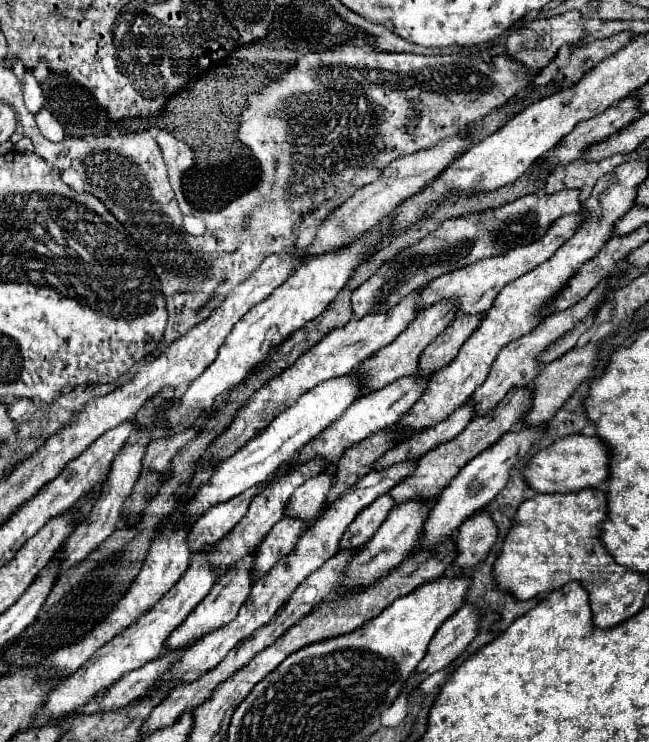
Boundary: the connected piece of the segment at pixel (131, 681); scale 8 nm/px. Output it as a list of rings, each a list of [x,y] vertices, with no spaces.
[[[168,650],[160,658],[144,664],[138,670],[132,670],[130,674],[124,674],[116,684],[112,684],[102,700],[98,702],[98,712],[108,712],[108,710],[118,710],[122,706],[128,706],[128,702],[134,702],[144,694],[148,686],[154,684],[156,678],[160,678],[164,672],[170,670],[172,662],[178,660],[178,654],[184,650]]]

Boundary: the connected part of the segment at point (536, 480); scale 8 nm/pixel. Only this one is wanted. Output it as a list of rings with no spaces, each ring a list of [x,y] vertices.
[[[570,434],[548,448],[542,448],[536,452],[528,464],[522,468],[522,476],[528,484],[528,488],[536,492],[578,492],[584,488],[598,488],[608,478],[608,448],[600,444],[596,436],[580,436]]]

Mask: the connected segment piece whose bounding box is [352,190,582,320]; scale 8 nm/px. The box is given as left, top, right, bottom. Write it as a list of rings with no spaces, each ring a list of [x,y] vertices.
[[[560,190],[556,194],[522,196],[512,204],[450,218],[420,242],[414,242],[392,256],[386,264],[378,268],[374,276],[370,276],[356,292],[352,292],[352,312],[360,320],[366,314],[390,310],[404,296],[426,286],[440,274],[470,266],[482,258],[500,256],[508,250],[514,250],[516,246],[532,244],[534,240],[544,236],[552,222],[558,220],[562,214],[574,214],[580,210],[582,206],[578,200],[578,190]]]

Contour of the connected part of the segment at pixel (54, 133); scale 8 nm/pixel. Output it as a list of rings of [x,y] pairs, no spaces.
[[[42,108],[36,114],[36,124],[38,124],[38,130],[44,138],[48,138],[52,142],[60,142],[64,138],[64,128],[58,124],[58,120],[46,108]]]

